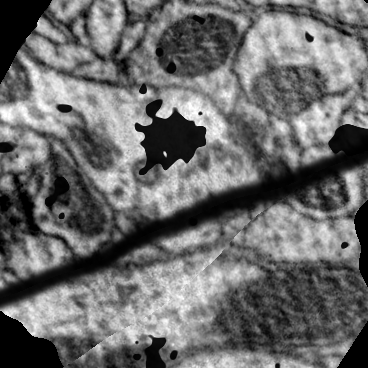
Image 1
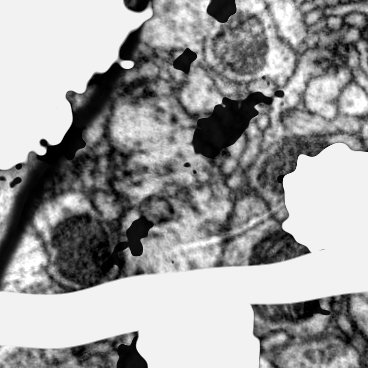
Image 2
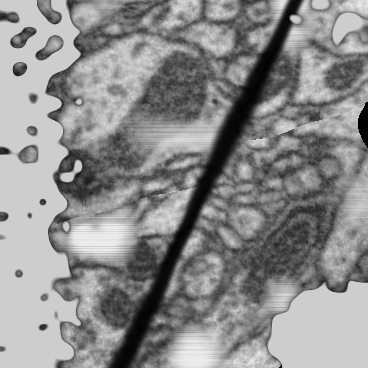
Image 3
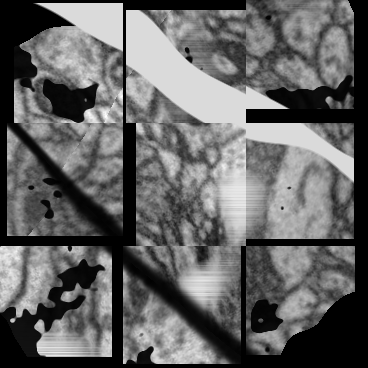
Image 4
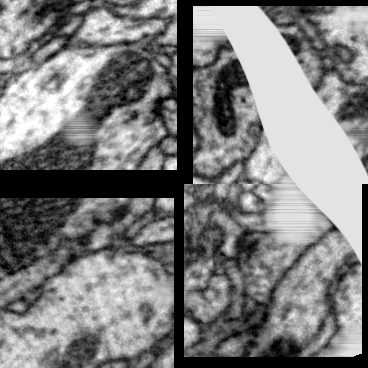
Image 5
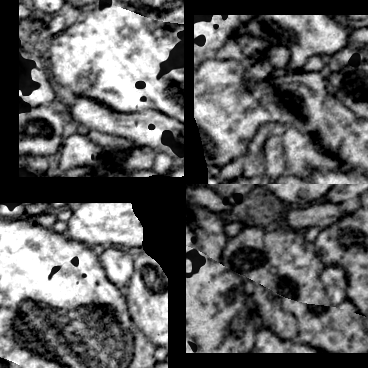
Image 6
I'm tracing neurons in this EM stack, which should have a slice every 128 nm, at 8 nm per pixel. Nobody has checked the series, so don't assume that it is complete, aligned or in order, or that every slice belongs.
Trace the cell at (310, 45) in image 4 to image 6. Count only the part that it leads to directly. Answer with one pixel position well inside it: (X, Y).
(302, 187)

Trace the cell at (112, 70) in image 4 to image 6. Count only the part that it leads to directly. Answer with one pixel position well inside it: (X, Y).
(308, 31)

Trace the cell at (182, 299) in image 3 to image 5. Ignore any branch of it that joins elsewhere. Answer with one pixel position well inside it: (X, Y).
(204, 304)

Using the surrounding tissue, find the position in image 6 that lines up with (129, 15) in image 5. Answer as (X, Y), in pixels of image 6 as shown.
(315, 187)

